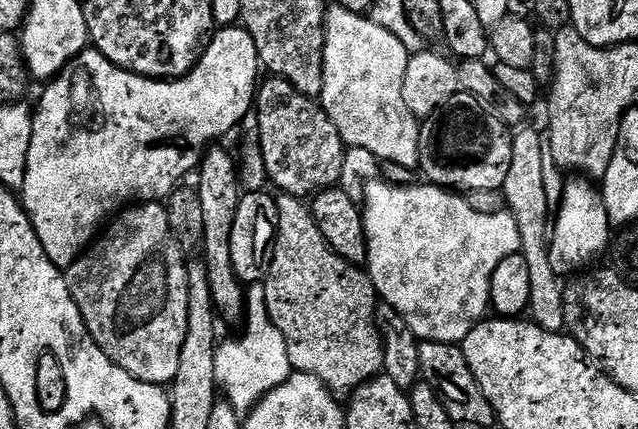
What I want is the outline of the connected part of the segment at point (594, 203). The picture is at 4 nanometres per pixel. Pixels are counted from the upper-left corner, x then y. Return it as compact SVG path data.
M581 175L569 179L571 181L562 189L562 202L556 205L556 216L552 221L554 242L550 245L550 269L556 276L565 279L589 270L595 264L593 261L609 247L612 232L599 186Z

